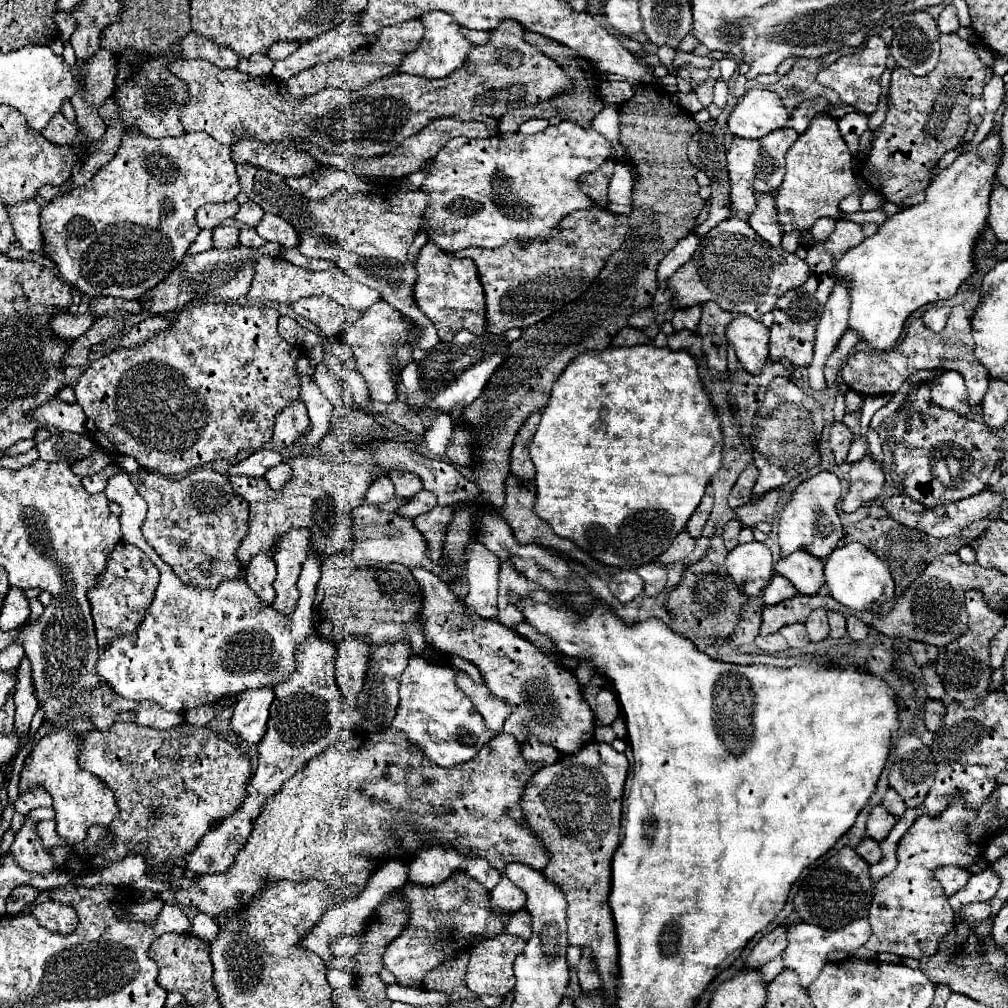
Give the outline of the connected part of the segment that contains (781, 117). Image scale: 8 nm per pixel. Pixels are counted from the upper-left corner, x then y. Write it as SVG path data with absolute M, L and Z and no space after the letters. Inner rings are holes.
M751 89L733 107L727 127L735 137L761 139L773 129L787 127L787 121L789 111L775 93L767 89Z

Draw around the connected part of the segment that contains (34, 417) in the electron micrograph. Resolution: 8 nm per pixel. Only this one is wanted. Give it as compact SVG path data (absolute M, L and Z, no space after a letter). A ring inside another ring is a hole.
M53 397L51 403L43 403L35 407L27 419L39 425L57 427L61 431L85 433L85 413L79 403L65 403L59 397Z

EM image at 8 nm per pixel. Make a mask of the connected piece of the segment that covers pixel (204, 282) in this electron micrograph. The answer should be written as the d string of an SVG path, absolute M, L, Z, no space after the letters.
M267 242L261 249L249 249L249 247L231 247L231 249L209 249L205 253L197 255L185 255L179 267L175 267L167 279L163 279L159 285L149 289L141 299L141 311L149 315L167 315L173 311L183 311L189 301L199 299L225 299L235 301L239 297L247 295L247 287L251 287L253 279L253 267L251 257L253 255L273 255L276 257L280 246L276 243Z

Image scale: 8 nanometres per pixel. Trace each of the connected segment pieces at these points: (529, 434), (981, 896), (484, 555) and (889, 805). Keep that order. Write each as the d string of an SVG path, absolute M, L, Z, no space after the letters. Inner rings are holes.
M539 411L531 413L531 417L523 423L523 427L519 429L519 433L515 437L513 451L511 451L511 473L519 475L519 479L533 479L533 475L535 475L535 467L529 457L529 443L539 425L539 419L541 419Z
M985 867L983 871L971 875L969 883L961 891L957 891L957 895L949 897L949 903L951 903L953 911L957 913L959 907L965 905L965 903L993 899L993 895L997 893L999 885L1001 885L1001 877L991 867Z
M469 543L469 547L465 549L465 559L467 559L467 579L469 579L469 593L463 599L465 615L495 619L501 561L481 543Z
M893 789L887 791L887 795L885 795L885 799L883 799L883 807L885 807L891 815L903 815L903 813L907 811L905 801L903 801L903 799L899 797L899 793L893 791Z

